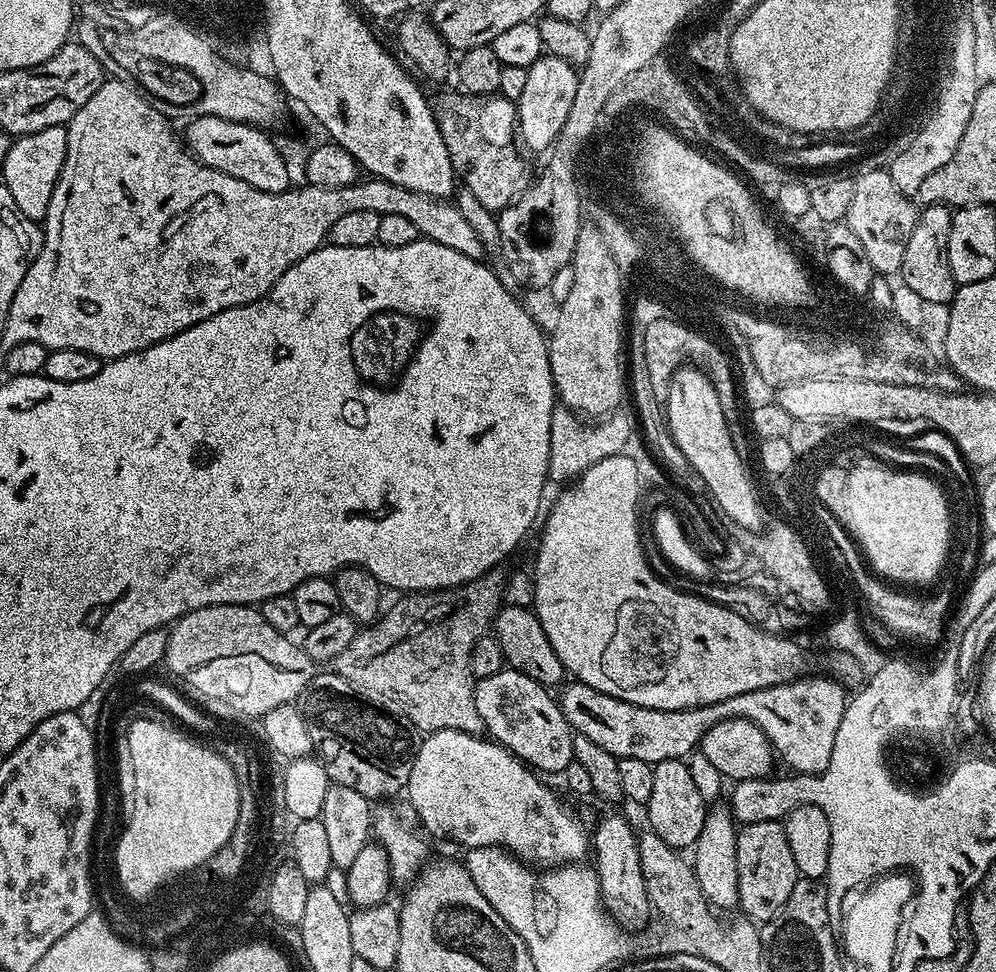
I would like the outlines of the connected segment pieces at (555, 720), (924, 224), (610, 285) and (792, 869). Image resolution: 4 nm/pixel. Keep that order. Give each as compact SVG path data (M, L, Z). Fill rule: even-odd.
M505 666L498 674L476 681L474 706L482 714L487 735L511 750L518 759L537 773L556 772L563 774L574 759L574 735L571 726L562 714L557 697L534 678Z
M930 204L921 207L916 218L914 234L910 234L910 242L906 242L906 254L902 254L899 279L904 286L914 290L926 303L948 304L956 295L958 285L950 274L950 266L946 258L952 213L953 209L946 204Z
M588 222L581 223L579 234L577 236L577 244L575 244L574 255L571 258L571 267L574 268L574 285L570 290L569 297L560 302L560 317L557 325L548 334L548 357L550 358L550 368L552 380L555 383L557 397L561 405L570 409L576 415L586 420L600 420L610 416L613 412L619 409L619 404L623 394L626 394L626 370L624 367L624 345L622 342L626 340L626 300L624 304L624 286L622 284L623 271L616 264L608 246L606 246L605 238L599 227L595 224L588 224Z
M756 818L737 831L739 911L753 922L774 918L783 908L790 890L798 887L798 873L790 842L786 842L783 823L779 819ZM797 880L797 881L796 881Z

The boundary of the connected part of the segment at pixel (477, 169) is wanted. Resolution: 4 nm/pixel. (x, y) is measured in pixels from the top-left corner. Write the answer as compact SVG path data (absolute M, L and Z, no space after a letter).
M457 93L444 97L436 106L437 124L450 154L452 170L482 206L498 214L532 182L530 168L518 152L515 101Z

